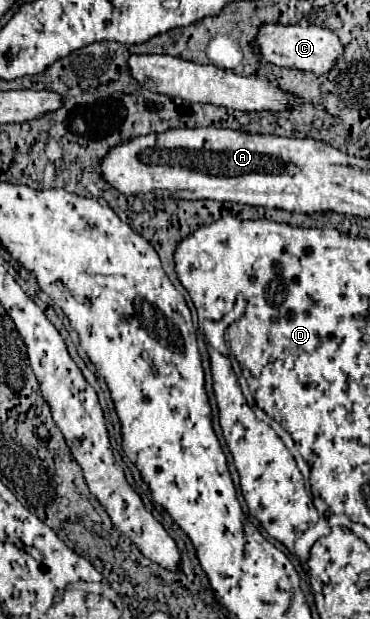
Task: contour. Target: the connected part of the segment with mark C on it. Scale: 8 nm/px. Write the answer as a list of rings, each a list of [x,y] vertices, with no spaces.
[[[263,25],[259,29],[259,35],[255,39],[255,47],[261,53],[261,59],[265,63],[287,67],[287,69],[299,69],[299,71],[311,71],[321,73],[321,69],[333,69],[339,59],[343,57],[343,43],[339,37],[323,27],[317,25]]]

